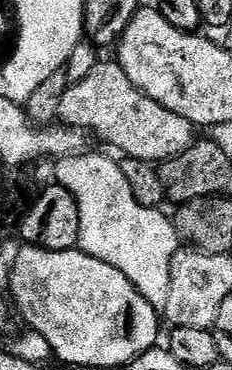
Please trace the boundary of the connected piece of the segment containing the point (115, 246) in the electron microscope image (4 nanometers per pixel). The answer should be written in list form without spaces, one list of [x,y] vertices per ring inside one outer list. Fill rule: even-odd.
[[[81,152],[79,154],[67,154],[65,158],[55,159],[56,166],[55,181],[59,185],[64,186],[72,195],[74,200],[78,200],[78,216],[80,217],[80,244],[79,249],[85,254],[94,256],[94,260],[102,260],[106,264],[110,264],[114,268],[118,268],[118,272],[122,272],[122,276],[126,276],[134,284],[134,288],[138,292],[142,292],[142,296],[146,296],[146,300],[151,306],[163,308],[166,300],[170,300],[170,264],[174,260],[176,251],[181,249],[182,243],[180,235],[176,233],[176,224],[171,217],[168,218],[160,208],[146,208],[142,204],[138,204],[138,200],[134,200],[134,192],[130,192],[130,184],[126,184],[126,176],[122,176],[122,168],[117,159],[107,158],[104,154],[88,154],[89,152]]]

